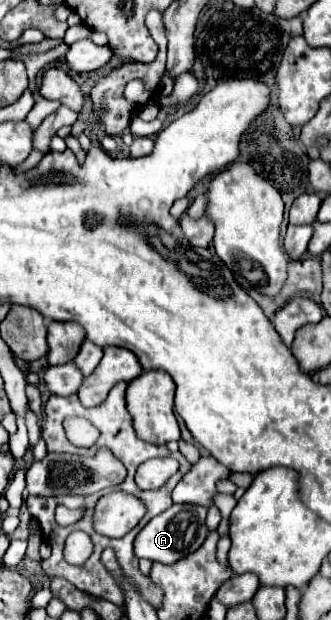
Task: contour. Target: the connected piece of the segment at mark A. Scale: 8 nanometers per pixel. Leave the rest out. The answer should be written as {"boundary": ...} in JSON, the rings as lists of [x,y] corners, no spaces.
{"boundary":[[[172,505],[164,513],[150,519],[150,523],[136,535],[134,539],[134,554],[138,559],[148,559],[156,563],[176,563],[190,555],[204,543],[208,531],[206,531],[206,511],[198,509],[196,505]]]}

